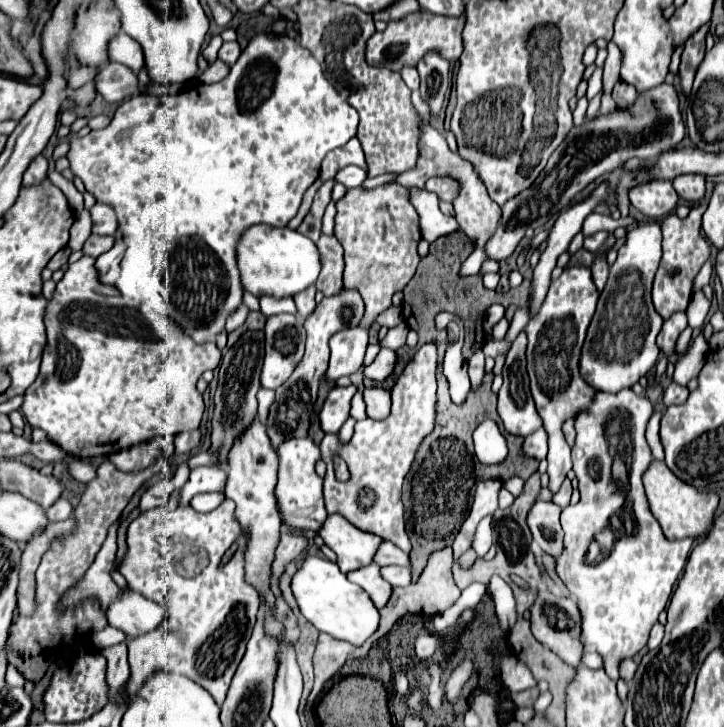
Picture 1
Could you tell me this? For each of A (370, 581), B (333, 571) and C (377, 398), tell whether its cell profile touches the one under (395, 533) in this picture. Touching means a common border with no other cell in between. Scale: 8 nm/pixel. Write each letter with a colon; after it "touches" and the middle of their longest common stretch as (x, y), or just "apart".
A: apart
B: apart
C: touches (389, 412)

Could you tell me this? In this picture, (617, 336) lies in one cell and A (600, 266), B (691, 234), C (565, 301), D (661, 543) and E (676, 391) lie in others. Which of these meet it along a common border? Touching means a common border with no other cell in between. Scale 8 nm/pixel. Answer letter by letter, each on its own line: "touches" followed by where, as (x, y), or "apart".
A: touches (606, 279)
B: touches (653, 280)
C: touches (583, 346)
D: touches (615, 392)
E: apart

